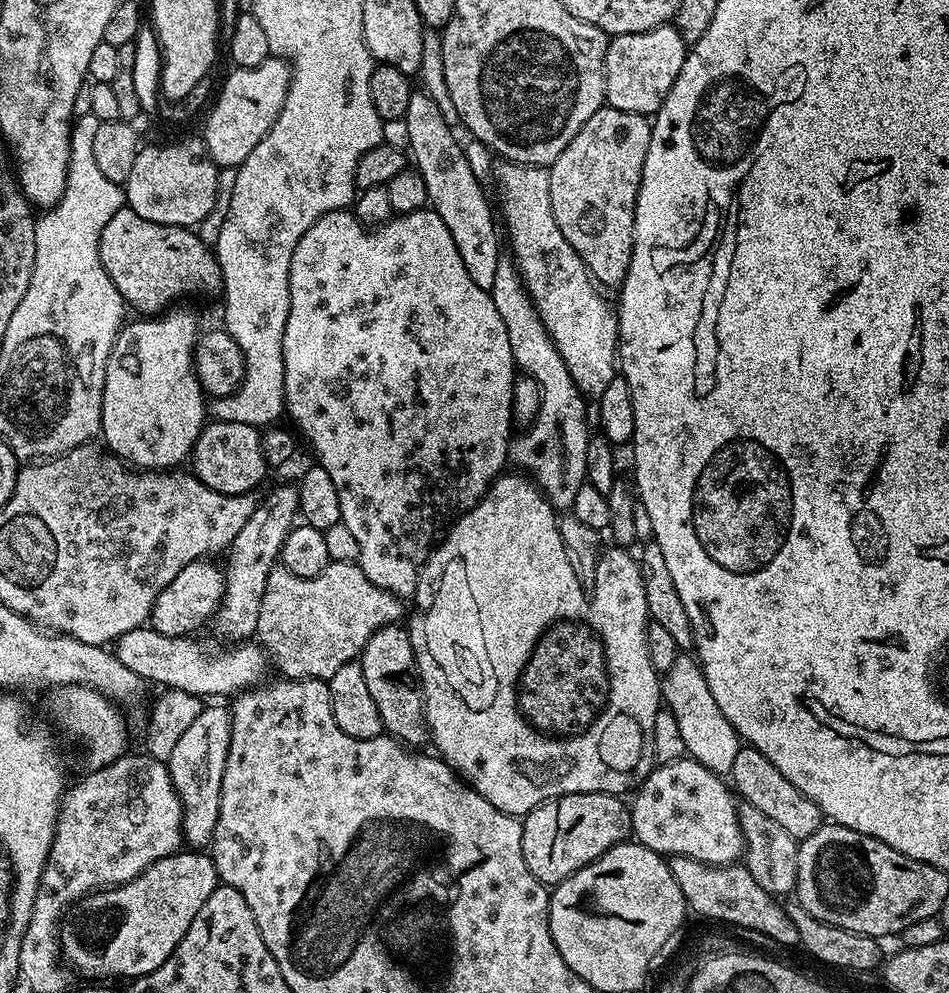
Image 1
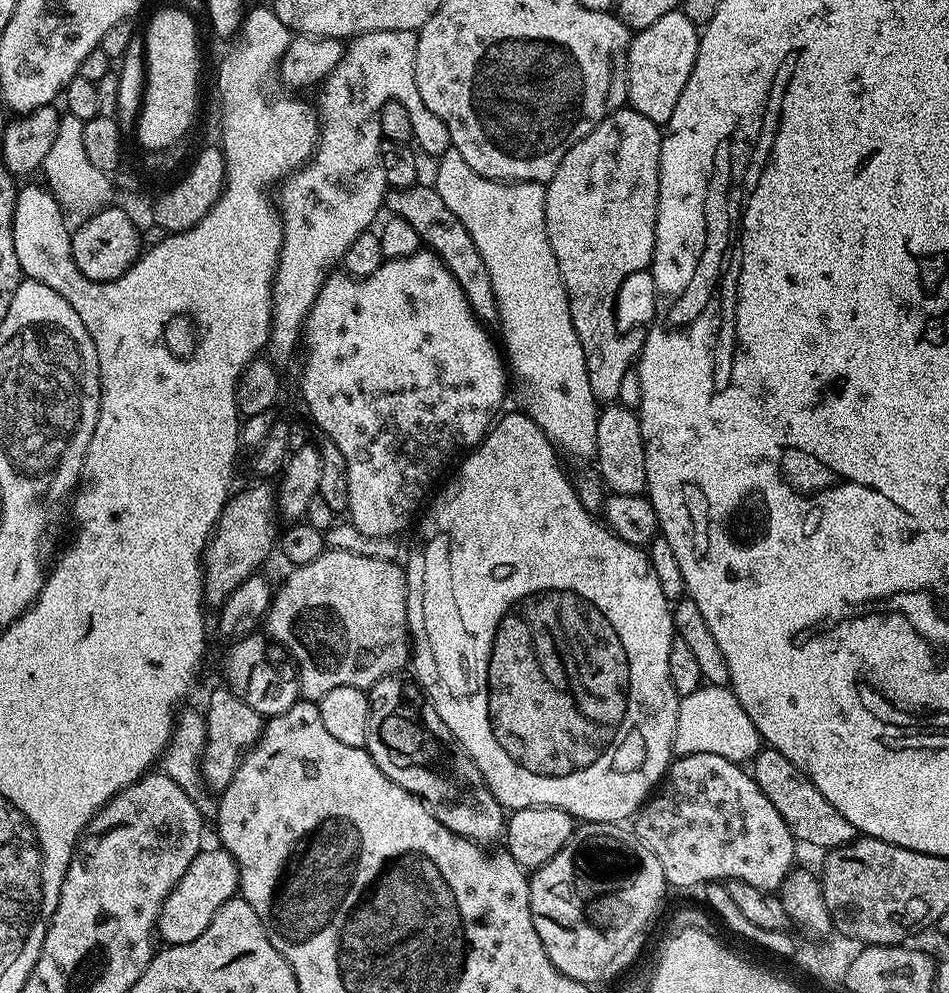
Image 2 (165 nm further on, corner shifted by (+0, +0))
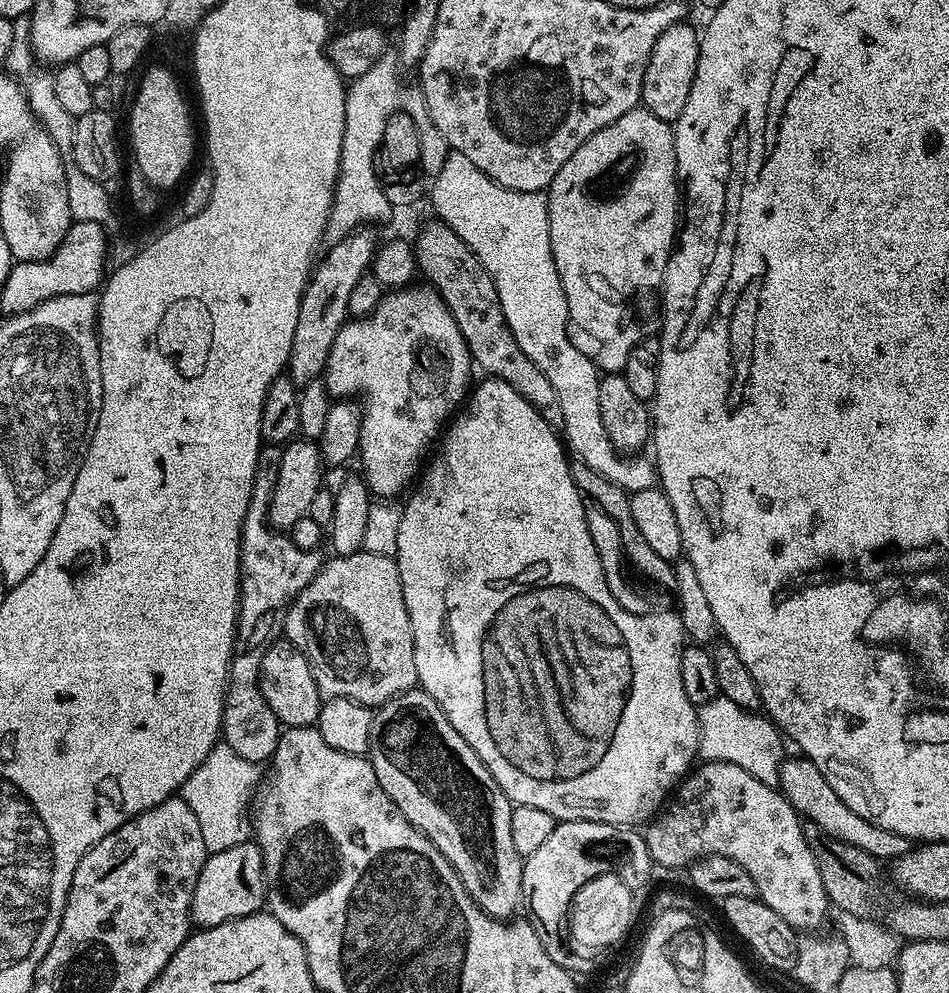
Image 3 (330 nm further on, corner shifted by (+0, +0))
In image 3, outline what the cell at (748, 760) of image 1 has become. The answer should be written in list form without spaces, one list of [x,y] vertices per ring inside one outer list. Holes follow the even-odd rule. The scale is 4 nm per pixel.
[[[796,754],[793,760],[791,757],[782,762],[778,789],[797,815],[807,823],[818,826],[826,834],[830,834],[830,838],[858,846],[858,850],[866,850],[866,854],[870,854],[875,860],[891,862],[899,856],[905,856],[914,847],[913,841],[907,840],[902,834],[894,834],[894,830],[882,830],[882,826],[866,822],[862,814],[854,814],[854,810],[850,810],[850,806],[846,806],[846,802],[842,802],[842,798],[834,794],[834,790],[830,790],[830,782],[822,778],[822,770],[818,770],[818,766],[814,766],[814,762],[803,755]]]

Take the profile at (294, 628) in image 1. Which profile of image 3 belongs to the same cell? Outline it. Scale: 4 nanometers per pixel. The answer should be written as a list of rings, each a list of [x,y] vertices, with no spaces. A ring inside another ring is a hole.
[[[363,550],[349,556],[333,555],[331,559],[321,563],[320,571],[288,607],[283,635],[298,646],[306,662],[310,662],[321,697],[329,700],[346,698],[375,710],[395,696],[413,691],[418,684],[414,666],[414,634],[402,598],[398,566],[393,557]]]

